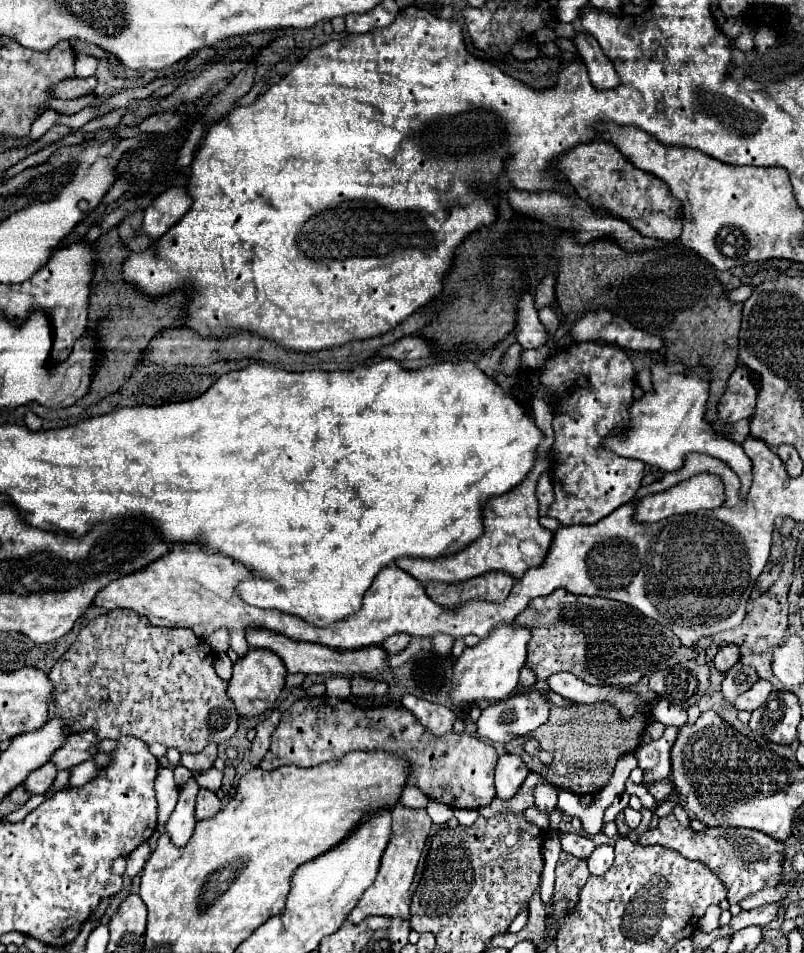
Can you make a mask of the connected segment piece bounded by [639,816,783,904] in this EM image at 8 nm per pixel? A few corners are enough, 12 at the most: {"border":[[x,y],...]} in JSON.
{"border":[[683,828],[641,834],[709,866],[729,904],[777,886],[781,842],[749,828]]}

